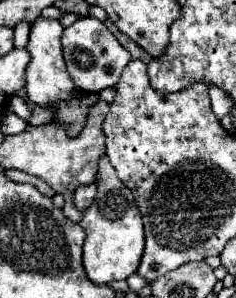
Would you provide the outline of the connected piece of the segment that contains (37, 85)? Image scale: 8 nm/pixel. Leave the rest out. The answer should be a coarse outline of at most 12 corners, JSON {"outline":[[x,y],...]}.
{"outline":[[57,19],[35,21],[25,89],[77,137],[99,95],[69,79]]}

